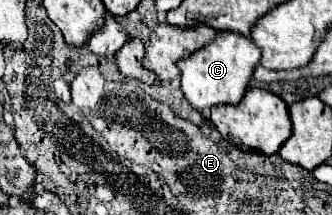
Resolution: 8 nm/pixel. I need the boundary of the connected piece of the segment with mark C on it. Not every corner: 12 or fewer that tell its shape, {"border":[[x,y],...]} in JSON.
{"border":[[218,32],[178,62],[196,110],[240,104],[258,64],[250,38]]}

